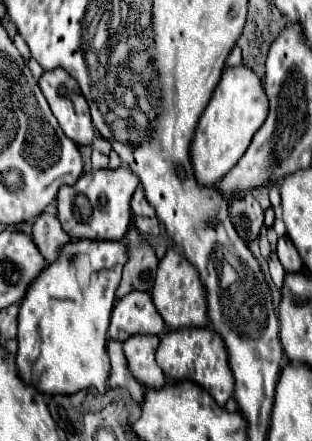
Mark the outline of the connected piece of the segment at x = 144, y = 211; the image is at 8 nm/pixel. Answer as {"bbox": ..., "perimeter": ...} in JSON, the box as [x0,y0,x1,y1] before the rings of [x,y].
{"bbox":[132,187,154,217],"perimeter":[[[142,187],[136,189],[134,197],[132,197],[132,213],[136,217],[154,217],[154,209],[148,205],[148,201],[144,199],[144,191]]]}

